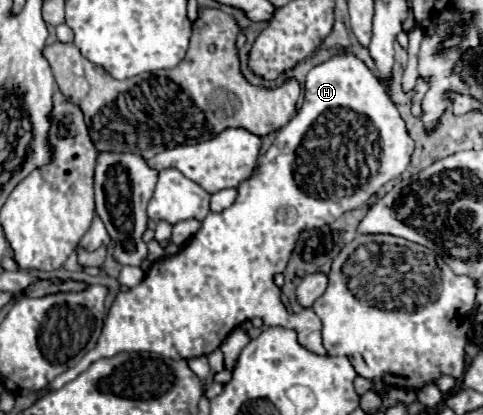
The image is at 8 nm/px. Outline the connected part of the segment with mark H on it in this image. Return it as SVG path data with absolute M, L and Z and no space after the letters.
M342 53L314 67L306 77L306 95L302 107L292 117L292 121L276 133L274 143L260 157L256 173L238 185L236 201L222 213L208 213L198 233L192 235L176 255L154 261L140 285L130 291L120 291L108 311L96 349L88 351L78 365L56 377L46 387L46 391L60 389L64 383L82 373L90 363L102 357L112 357L120 351L152 351L168 359L210 355L222 345L232 329L254 317L260 317L266 327L284 327L296 331L300 345L316 355L326 357L328 353L320 339L320 319L312 309L288 313L280 301L280 289L274 285L274 275L286 269L292 249L304 229L332 223L342 213L368 203L388 181L406 171L412 151L414 141L406 131L396 103L390 99L380 79L358 57Z

